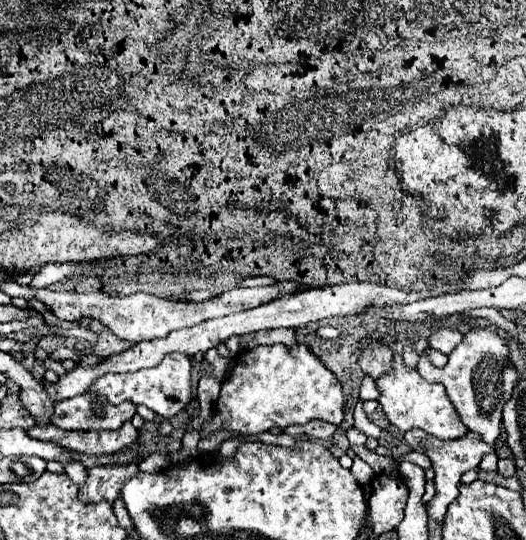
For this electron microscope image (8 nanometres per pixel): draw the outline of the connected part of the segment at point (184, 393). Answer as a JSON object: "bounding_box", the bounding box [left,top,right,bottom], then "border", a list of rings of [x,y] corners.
{"bounding_box":[89,353,191,419],"border":[[[169,353],[153,369],[103,375],[101,379],[97,379],[97,383],[93,383],[93,387],[89,387],[89,391],[107,397],[107,401],[113,405],[119,405],[123,401],[133,401],[137,405],[149,407],[159,417],[171,419],[181,409],[185,409],[191,401],[191,359],[187,355],[181,355],[181,353]]]}

